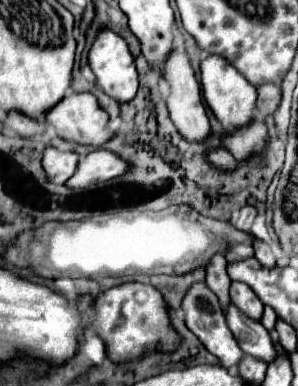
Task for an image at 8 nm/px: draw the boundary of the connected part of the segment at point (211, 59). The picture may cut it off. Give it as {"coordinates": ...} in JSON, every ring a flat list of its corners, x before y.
{"coordinates":[[204,54,200,60,202,70,202,94,208,102,214,116,226,128,242,128,246,126,256,110,256,88,220,54]]}

